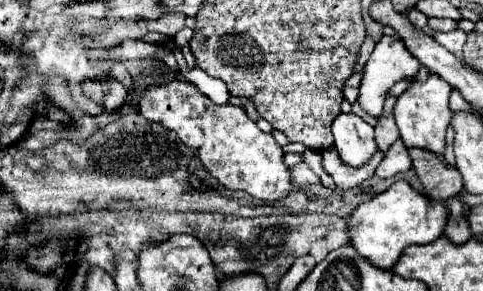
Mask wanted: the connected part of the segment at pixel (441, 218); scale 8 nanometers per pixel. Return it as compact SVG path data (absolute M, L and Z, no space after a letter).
M407 182L391 184L383 194L359 204L349 218L349 244L375 268L389 270L399 260L405 246L429 244L443 234L447 210L441 202L429 200L415 192Z

